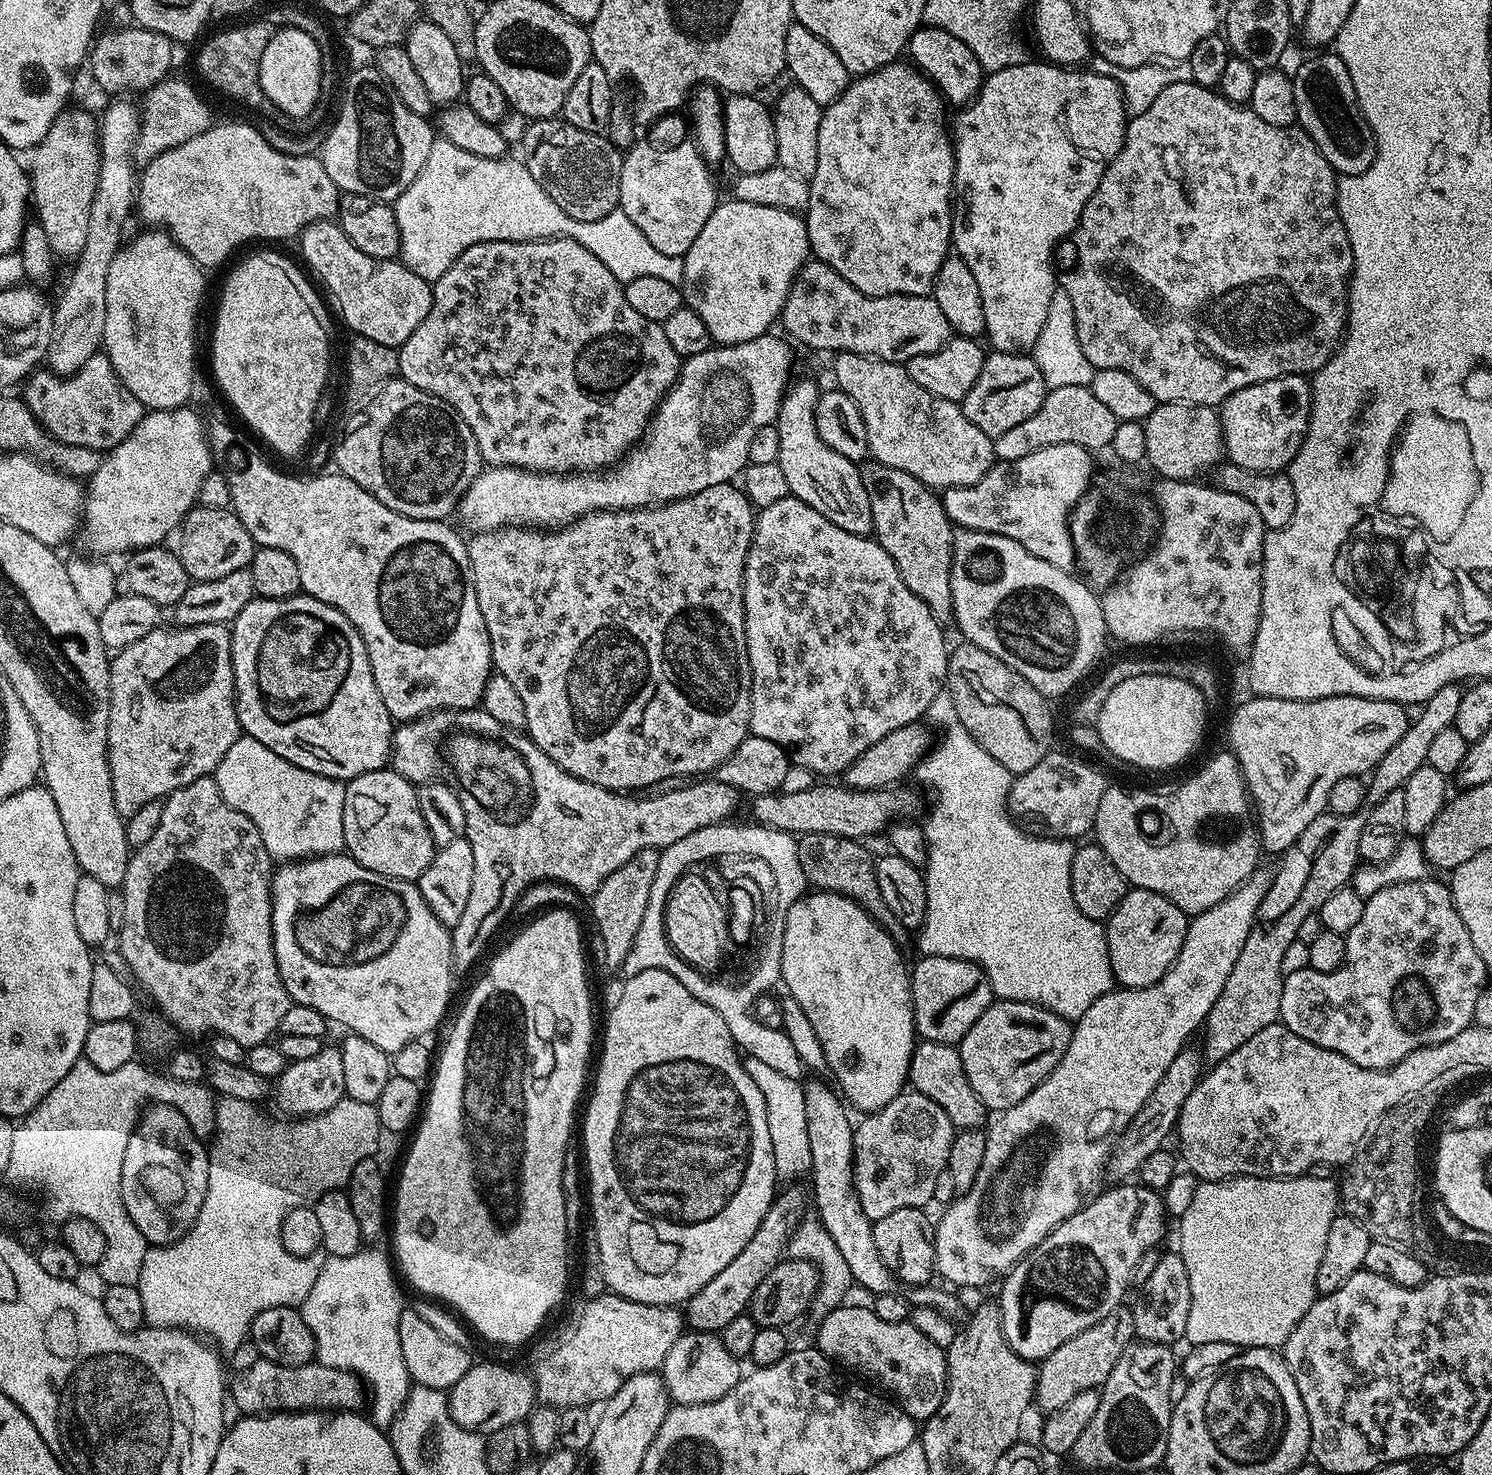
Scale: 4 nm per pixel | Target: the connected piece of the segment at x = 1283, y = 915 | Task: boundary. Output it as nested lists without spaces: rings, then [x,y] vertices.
[[[1325,811],[1283,853],[1280,869],[1275,869],[1274,879],[1268,888],[1266,898],[1256,915],[1254,926],[1246,938],[1246,946],[1242,946],[1242,954],[1238,954],[1238,962],[1234,962],[1234,970],[1230,970],[1230,978],[1226,978],[1226,986],[1222,986],[1222,994],[1218,994],[1218,1002],[1210,1010],[1210,1014],[1202,1025],[1204,1048],[1202,1056],[1209,1065],[1225,1060],[1242,1042],[1250,1042],[1258,1030],[1266,1030],[1266,1026],[1280,1020],[1282,1006],[1282,986],[1285,974],[1282,972],[1282,956],[1289,949],[1290,944],[1296,941],[1298,926],[1302,926],[1305,918],[1317,915],[1322,902],[1334,894],[1334,890],[1345,887],[1353,879],[1354,873],[1361,863],[1360,839],[1364,829],[1365,813],[1363,811],[1345,816],[1335,816],[1333,812]]]

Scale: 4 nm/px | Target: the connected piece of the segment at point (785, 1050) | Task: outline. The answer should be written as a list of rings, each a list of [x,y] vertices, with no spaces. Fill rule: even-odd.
[[[754,822],[748,824],[711,824],[702,830],[694,830],[694,834],[686,834],[674,846],[660,852],[658,874],[654,874],[654,886],[650,886],[650,902],[646,902],[646,914],[642,918],[642,926],[638,926],[638,938],[634,938],[634,946],[630,946],[630,954],[626,954],[626,962],[622,966],[625,977],[642,974],[642,970],[666,970],[666,974],[674,974],[694,998],[706,1002],[726,1022],[732,1040],[744,1056],[753,1056],[766,1062],[774,1070],[786,1074],[786,1078],[800,1080],[805,1071],[803,1062],[798,1058],[798,1050],[786,1038],[783,1030],[770,1030],[762,1026],[762,1022],[754,1011],[754,1005],[775,984],[781,983],[780,959],[782,958],[782,934],[784,933],[785,914],[790,906],[806,892],[806,881],[799,865],[797,839],[789,832],[778,831],[777,828],[762,827]],[[686,878],[698,878],[722,914],[724,922],[724,942],[714,966],[704,968],[696,966],[690,970],[690,964],[680,964],[672,952],[672,936],[668,928],[668,908],[674,894],[674,882],[680,884]]]

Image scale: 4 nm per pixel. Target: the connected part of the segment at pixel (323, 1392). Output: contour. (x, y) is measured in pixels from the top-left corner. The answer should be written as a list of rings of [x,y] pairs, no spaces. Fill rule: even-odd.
[[[261,1358],[249,1369],[235,1373],[230,1380],[230,1399],[244,1414],[270,1412],[331,1412],[360,1410],[366,1404],[366,1384],[354,1372],[317,1362],[286,1366]]]

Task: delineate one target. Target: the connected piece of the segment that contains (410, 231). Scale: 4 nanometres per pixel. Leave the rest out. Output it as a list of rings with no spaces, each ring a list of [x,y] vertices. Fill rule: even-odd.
[[[443,138],[433,139],[430,146],[430,154],[426,158],[426,166],[418,170],[418,178],[406,186],[403,194],[394,202],[396,217],[398,218],[398,230],[400,231],[400,255],[399,259],[418,278],[429,282],[435,282],[454,266],[454,262],[470,246],[478,242],[490,242],[491,240],[550,240],[553,236],[565,236],[590,250],[594,258],[602,261],[602,266],[614,274],[621,282],[627,282],[634,278],[662,278],[666,282],[679,285],[684,279],[684,262],[681,257],[662,254],[657,250],[626,218],[626,214],[619,210],[606,214],[606,218],[598,218],[594,222],[582,222],[578,218],[570,218],[538,182],[534,182],[534,174],[519,159],[501,158],[491,160],[482,158],[478,154],[470,154],[470,150],[462,150],[462,146],[454,146]]]

